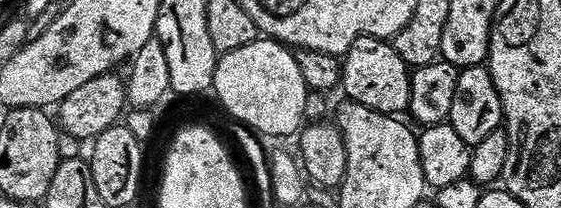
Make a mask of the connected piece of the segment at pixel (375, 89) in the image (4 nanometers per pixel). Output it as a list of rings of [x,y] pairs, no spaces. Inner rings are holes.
[[[360,37],[351,47],[351,51],[346,53],[341,66],[341,89],[346,93],[348,100],[354,105],[362,105],[371,111],[388,113],[390,115],[404,114],[411,103],[411,70],[403,59],[394,51],[392,44],[388,40],[376,37]]]

